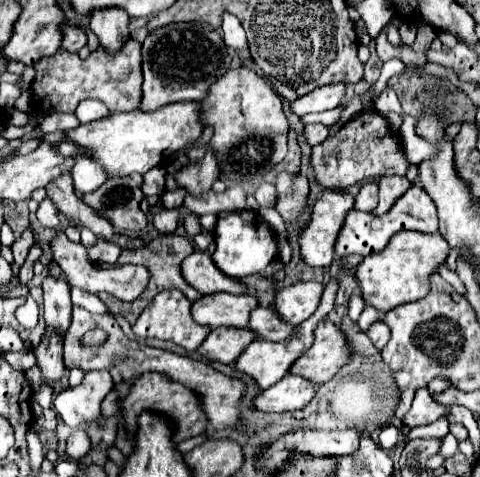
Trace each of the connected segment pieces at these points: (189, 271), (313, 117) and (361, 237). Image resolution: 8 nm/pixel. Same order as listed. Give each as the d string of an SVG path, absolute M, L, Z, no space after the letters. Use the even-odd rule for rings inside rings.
M194 251L188 259L182 261L180 265L182 269L182 277L190 283L190 287L194 287L198 293L208 295L208 293L244 293L244 285L228 279L222 271L218 271L218 267L212 263L212 259L208 255L204 255L202 251Z
M338 105L336 109L330 109L330 111L322 111L322 113L310 113L310 115L304 115L300 121L304 123L304 125L308 125L308 123L324 123L324 125L334 125L338 119L340 119L340 115L342 115L342 105Z
M412 185L402 197L398 197L396 203L390 207L390 211L384 215L348 211L348 215L344 217L344 225L338 233L338 239L334 243L334 253L336 253L336 257L344 257L348 253L358 253L358 255L366 257L370 253L382 251L386 247L386 243L390 241L390 237L404 229L422 231L422 233L436 233L438 231L436 205L432 203L432 199L428 199L428 193L418 185Z

